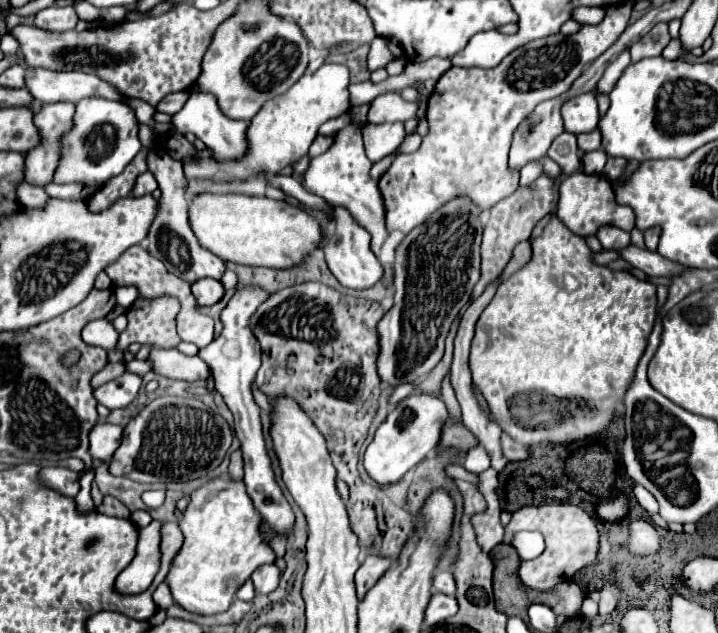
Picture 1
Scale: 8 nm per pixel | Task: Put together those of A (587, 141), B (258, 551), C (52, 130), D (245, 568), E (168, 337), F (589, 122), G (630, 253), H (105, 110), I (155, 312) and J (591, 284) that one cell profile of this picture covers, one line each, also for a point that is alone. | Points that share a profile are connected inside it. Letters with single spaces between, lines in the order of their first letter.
A
B D
C
E I
F
G
H
J

